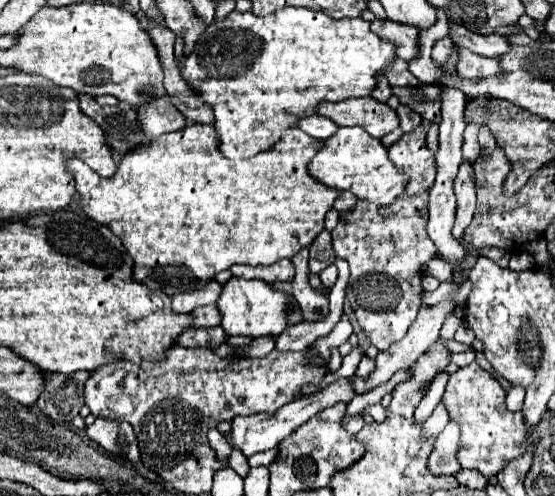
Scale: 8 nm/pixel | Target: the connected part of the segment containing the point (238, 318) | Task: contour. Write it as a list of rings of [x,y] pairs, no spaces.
[[[232,276],[226,284],[222,284],[220,298],[216,302],[218,312],[222,316],[222,330],[228,336],[278,336],[286,328],[286,310],[297,304],[286,292],[272,290],[266,282],[262,280],[246,280],[246,278],[236,278]]]

